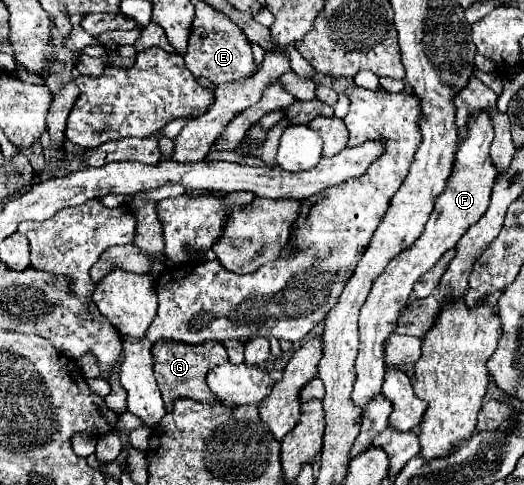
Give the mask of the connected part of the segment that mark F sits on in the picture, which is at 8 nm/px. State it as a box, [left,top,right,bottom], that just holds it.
[352,113,496,411]

